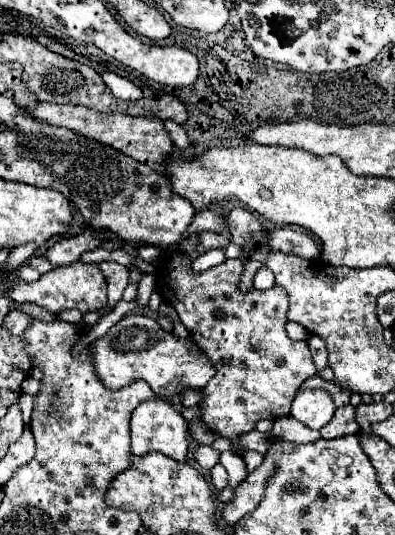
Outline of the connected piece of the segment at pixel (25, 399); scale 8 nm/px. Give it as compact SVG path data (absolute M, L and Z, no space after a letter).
M22 393L19 398L18 404L22 410L24 423L26 425L29 425L34 404L33 396L26 393Z

